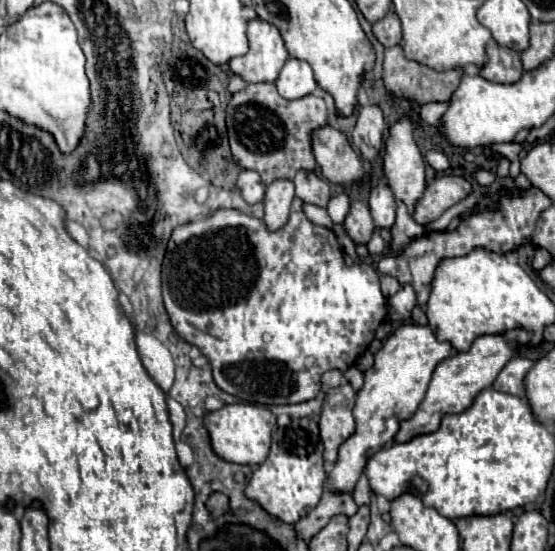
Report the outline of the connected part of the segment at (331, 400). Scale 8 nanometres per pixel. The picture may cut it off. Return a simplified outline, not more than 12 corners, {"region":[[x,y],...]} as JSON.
{"region":[[349,382],[325,394],[319,430],[327,464],[355,432]]}

